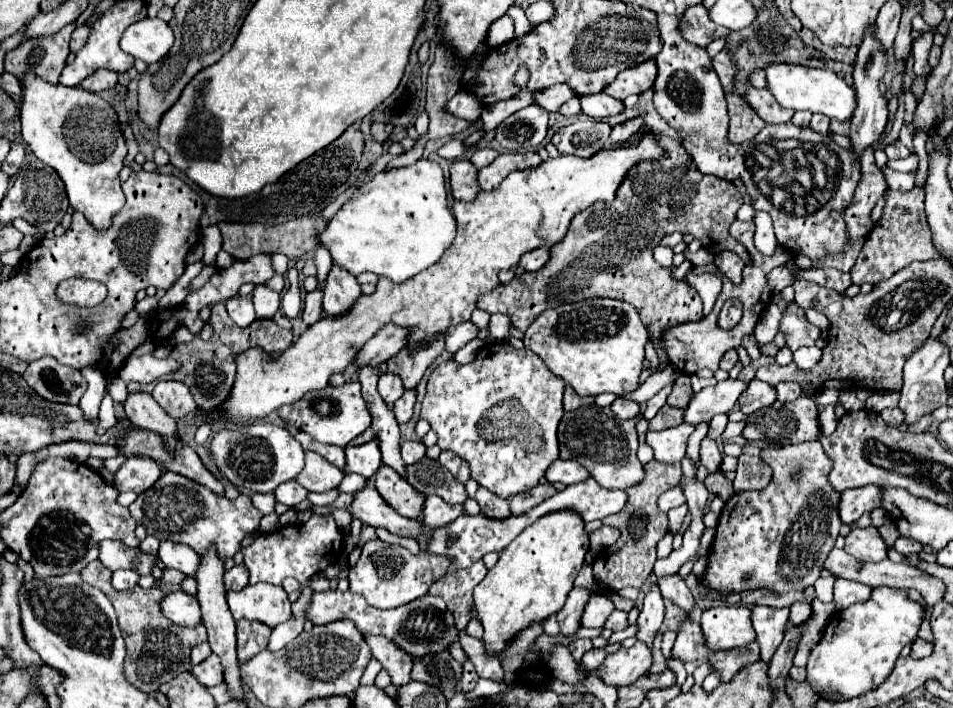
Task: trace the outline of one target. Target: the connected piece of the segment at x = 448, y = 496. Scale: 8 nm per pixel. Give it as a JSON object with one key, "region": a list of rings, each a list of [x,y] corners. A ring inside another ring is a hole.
{"region":[[[423,457],[407,467],[407,481],[423,495],[439,495],[445,503],[465,503],[467,491],[439,461]]]}

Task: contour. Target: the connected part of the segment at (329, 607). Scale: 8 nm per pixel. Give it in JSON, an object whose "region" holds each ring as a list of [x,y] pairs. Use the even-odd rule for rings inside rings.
{"region":[[[321,591],[313,593],[311,603],[305,611],[305,617],[313,625],[331,623],[337,619],[353,619],[357,623],[357,629],[361,633],[373,633],[373,635],[385,635],[387,639],[397,641],[397,645],[413,657],[445,651],[453,641],[457,641],[457,629],[453,627],[453,615],[449,615],[449,609],[445,607],[445,601],[439,597],[423,595],[421,599],[415,599],[413,603],[401,605],[397,609],[377,609],[371,607],[363,595],[355,595],[351,591]]]}

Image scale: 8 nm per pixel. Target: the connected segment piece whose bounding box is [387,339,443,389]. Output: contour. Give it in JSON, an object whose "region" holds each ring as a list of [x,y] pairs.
{"region":[[[437,339],[437,341],[429,343],[427,349],[417,351],[415,355],[409,355],[409,347],[405,347],[405,351],[401,351],[401,355],[395,355],[387,363],[387,371],[399,375],[405,389],[415,389],[419,385],[423,373],[427,371],[427,367],[441,353],[443,353],[443,339]]]}

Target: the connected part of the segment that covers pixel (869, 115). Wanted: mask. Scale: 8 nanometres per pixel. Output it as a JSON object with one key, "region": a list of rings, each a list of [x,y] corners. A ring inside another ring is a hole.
{"region":[[[873,27],[867,31],[865,41],[859,47],[857,53],[857,61],[855,61],[855,71],[853,71],[853,79],[855,79],[855,91],[857,91],[857,115],[853,115],[851,119],[851,151],[861,157],[861,153],[871,147],[879,135],[885,129],[887,123],[887,101],[885,97],[879,93],[879,81],[883,79],[887,71],[887,55],[885,51],[881,51],[881,47],[877,47],[877,39],[873,39]]]}

